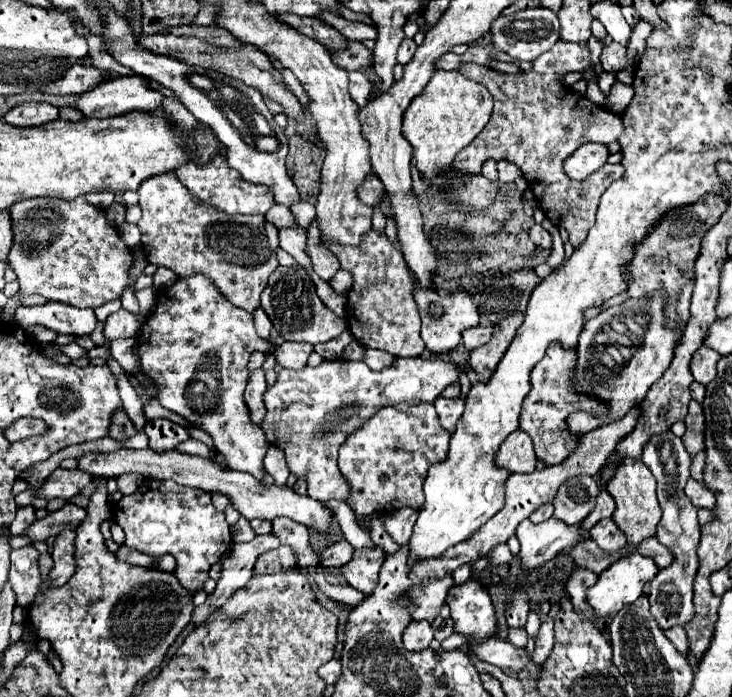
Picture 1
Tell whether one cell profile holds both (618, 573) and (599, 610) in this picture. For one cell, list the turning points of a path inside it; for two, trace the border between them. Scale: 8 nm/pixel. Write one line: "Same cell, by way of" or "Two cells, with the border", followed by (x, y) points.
Same cell, by way of (615, 592)

